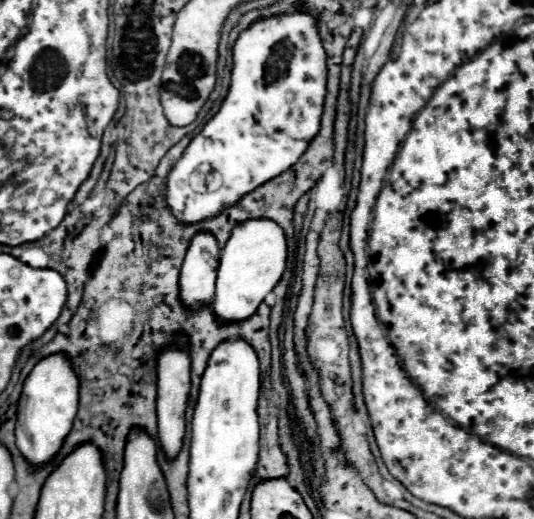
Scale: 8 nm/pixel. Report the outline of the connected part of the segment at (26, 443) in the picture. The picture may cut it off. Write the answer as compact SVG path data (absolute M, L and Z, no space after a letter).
M52 354L40 360L24 382L24 390L18 402L16 420L16 446L32 466L48 464L62 448L66 434L72 428L78 410L78 378L64 354Z

